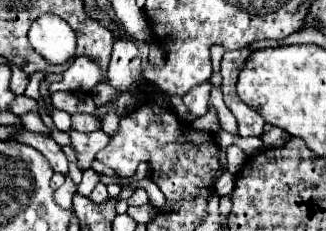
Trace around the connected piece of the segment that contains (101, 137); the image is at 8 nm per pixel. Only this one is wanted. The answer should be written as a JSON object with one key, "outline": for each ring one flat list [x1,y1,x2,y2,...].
{"outline":[[74,131,74,151,78,157,78,167,84,171,84,161,92,161,94,155,106,147,110,141,110,135,104,131,94,131,94,133,78,133]]}

